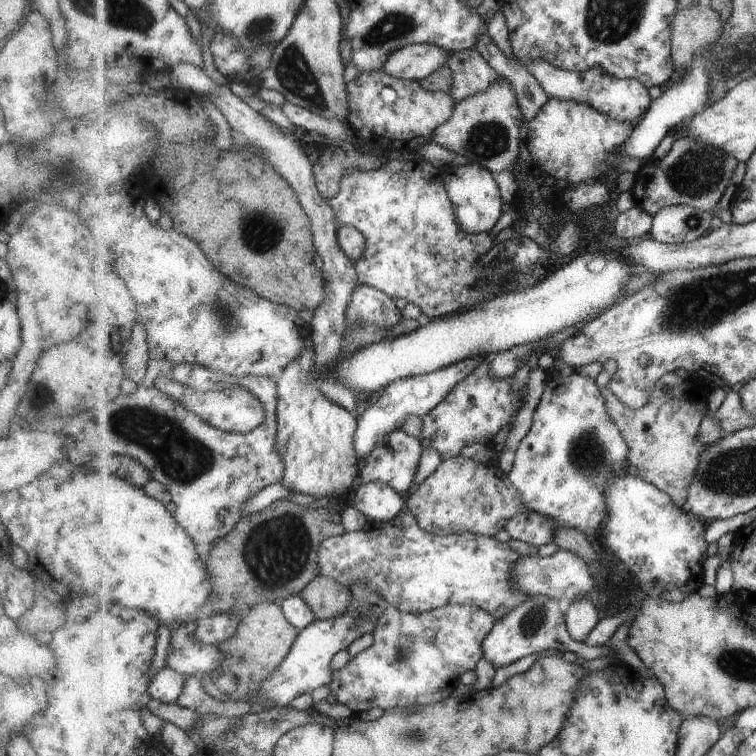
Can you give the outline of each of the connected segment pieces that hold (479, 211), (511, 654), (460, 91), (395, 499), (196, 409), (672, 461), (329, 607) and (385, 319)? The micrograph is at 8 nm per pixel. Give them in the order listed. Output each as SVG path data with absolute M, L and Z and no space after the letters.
M474 162L453 166L445 172L444 183L455 205L456 217L463 230L475 234L493 230L493 226L499 222L503 214L501 208L504 202L492 170Z
M545 595L532 596L495 623L494 629L482 644L484 660L491 662L497 669L539 652L563 654L571 658L579 656L586 660L610 657L610 648L607 645L592 647L572 638L566 625L565 608L565 604L557 599Z
M464 50L450 53L446 63L454 74L454 86L450 96L461 102L477 93L489 90L502 76L494 66L477 50Z
M371 481L361 483L354 494L356 509L369 521L392 521L405 512L406 496L398 493L389 483Z
M159 377L156 381L156 387L165 394L179 401L188 411L199 415L205 422L211 426L227 432L239 432L247 434L255 430L266 417L264 404L260 398L249 392L247 388L237 387L222 391L209 391L206 393L197 392L195 389L176 383L171 379Z
M611 359L601 364L595 382L602 390L609 418L622 430L623 438L630 446L630 468L647 482L659 487L659 490L670 494L676 505L683 507L688 499L690 484L698 473L703 453L709 446L701 442L699 433L706 415L711 412L708 397L710 391L691 377L683 379L672 372L658 380L654 392L650 394L650 401L636 409L625 404L610 391L610 380L618 370L618 362Z
M319 575L302 590L301 596L314 610L317 620L325 620L345 614L350 608L353 593L338 580Z
M360 283L353 291L346 310L347 326L368 323L382 329L393 328L404 318L398 302L393 299L373 285Z

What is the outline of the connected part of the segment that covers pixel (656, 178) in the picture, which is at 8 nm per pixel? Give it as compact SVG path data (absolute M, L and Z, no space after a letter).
M687 135L675 140L670 151L662 158L651 157L642 160L631 191L636 195L636 204L653 216L669 205L691 205L698 209L715 212L725 190L731 186L731 180L733 180L739 161L729 151L708 145L708 142L700 141L696 136Z

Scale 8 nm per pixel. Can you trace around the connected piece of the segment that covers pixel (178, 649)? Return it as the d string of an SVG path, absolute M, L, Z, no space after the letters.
M187 623L186 625L179 625L172 630L172 640L170 642L169 650L167 650L166 665L167 667L178 670L185 678L190 676L201 677L207 673L214 673L215 669L222 665L222 652L217 645L210 645L196 639L194 633L196 632L198 623Z

